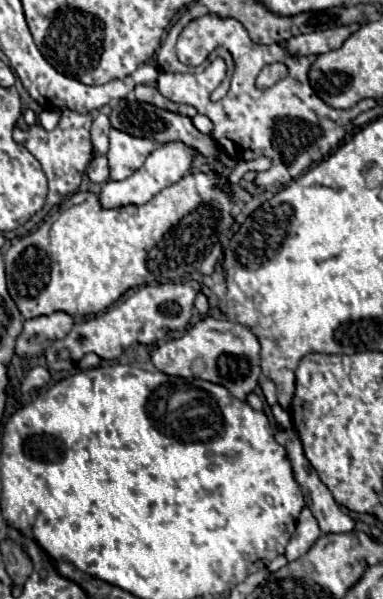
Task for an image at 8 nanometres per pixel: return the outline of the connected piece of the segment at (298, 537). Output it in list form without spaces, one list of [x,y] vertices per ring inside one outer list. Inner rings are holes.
[[[303,509],[299,519],[297,519],[297,531],[291,537],[287,551],[285,551],[287,561],[295,561],[301,555],[305,555],[309,551],[309,547],[315,543],[315,539],[319,539],[319,535],[321,535],[321,531],[319,531],[315,517],[311,515],[311,511]]]

